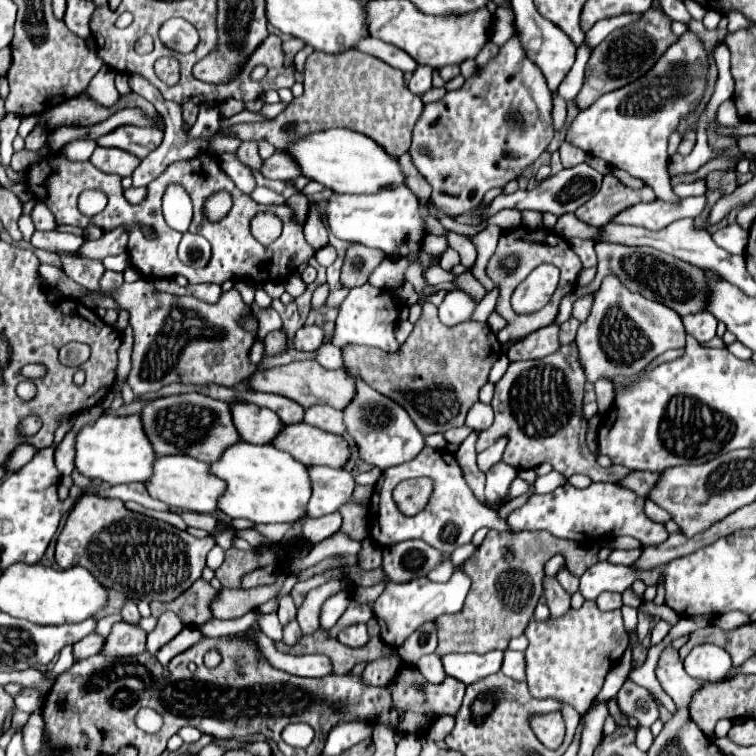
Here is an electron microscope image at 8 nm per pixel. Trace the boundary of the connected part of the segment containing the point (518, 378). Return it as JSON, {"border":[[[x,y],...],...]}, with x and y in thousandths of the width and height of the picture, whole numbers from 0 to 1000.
{"border":[[[763,455],[739,458],[737,466],[697,479],[676,479],[668,497],[655,508],[655,524],[649,540],[655,545],[655,558],[636,571],[631,582],[631,598],[639,598],[655,587],[663,577],[673,579],[665,608],[684,619],[708,619],[726,611],[731,622],[747,632],[758,627],[776,627],[784,638],[816,638],[829,630],[832,622],[821,616],[795,619],[787,601],[776,593],[776,556],[771,550],[771,508],[776,505],[771,484],[763,471]]]}

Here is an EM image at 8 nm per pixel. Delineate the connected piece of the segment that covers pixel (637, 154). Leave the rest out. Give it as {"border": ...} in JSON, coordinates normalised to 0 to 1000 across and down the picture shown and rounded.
{"border":[[[911,40],[909,45],[903,45],[898,50],[896,58],[885,61],[880,74],[874,74],[874,79],[864,87],[864,93],[856,101],[851,101],[848,106],[843,106],[827,116],[819,116],[813,122],[795,127],[782,143],[769,146],[761,153],[761,159],[750,167],[747,185],[753,190],[769,196],[776,204],[798,209],[806,220],[821,222],[821,225],[832,228],[837,235],[851,238],[856,246],[861,246],[866,251],[869,262],[882,265],[882,267],[896,267],[898,262],[890,257],[885,230],[880,228],[880,217],[885,209],[882,206],[882,183],[888,175],[893,175],[893,167],[898,164],[898,159],[906,156],[914,146],[919,146],[919,140],[925,138],[925,132],[930,127],[930,116],[933,116],[935,93],[938,93],[938,85],[935,85],[935,71],[930,66],[930,58],[922,50],[922,45],[917,45]]]}

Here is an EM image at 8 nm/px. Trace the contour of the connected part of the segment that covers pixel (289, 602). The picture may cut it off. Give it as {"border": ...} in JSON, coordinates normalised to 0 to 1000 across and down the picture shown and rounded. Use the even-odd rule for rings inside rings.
{"border":[[[377,786],[374,791],[372,791],[372,796],[369,796],[369,820],[372,820],[372,825],[380,825],[382,820],[388,820],[390,817],[390,799],[388,799],[388,791],[385,791],[385,786]]]}

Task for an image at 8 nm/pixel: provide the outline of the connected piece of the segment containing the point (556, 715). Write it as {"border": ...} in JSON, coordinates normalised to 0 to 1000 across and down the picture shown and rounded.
{"border":[[[726,942],[726,944],[708,944],[700,947],[700,960],[708,968],[708,974],[724,987],[724,989],[739,989],[747,974],[747,960],[742,942]]]}

